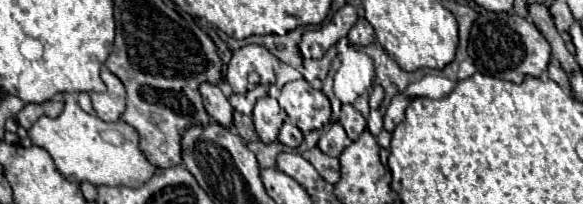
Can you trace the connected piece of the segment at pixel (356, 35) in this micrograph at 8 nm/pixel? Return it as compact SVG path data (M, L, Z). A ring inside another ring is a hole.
M360 16L356 20L356 24L352 26L352 30L348 32L348 40L352 44L358 44L358 46L372 44L374 42L374 28L372 28L372 24L364 16Z

